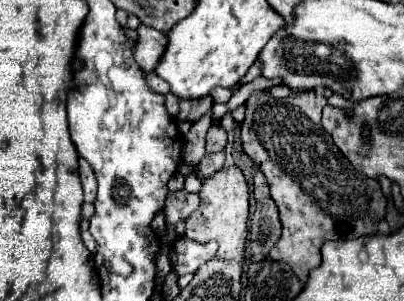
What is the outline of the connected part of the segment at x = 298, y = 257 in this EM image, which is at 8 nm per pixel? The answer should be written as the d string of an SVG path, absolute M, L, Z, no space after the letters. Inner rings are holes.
M306 90L290 98L272 98L268 92L254 92L246 100L246 114L240 128L242 150L258 164L270 184L270 198L276 202L282 222L282 236L270 250L270 258L282 258L300 282L306 282L308 272L320 266L320 248L326 240L348 240L358 236L370 236L376 232L380 218L386 214L386 198L380 184L358 170L344 158L344 154L332 142L332 136L320 126L320 114L326 106L326 98L318 96L314 90Z

